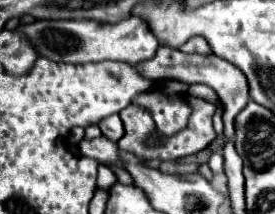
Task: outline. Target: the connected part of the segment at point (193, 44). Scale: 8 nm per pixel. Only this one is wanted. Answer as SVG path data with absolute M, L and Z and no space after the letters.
M195 36L189 39L184 45L179 47L183 53L187 51L189 54L198 53L198 54L207 54L211 51L211 48L207 41L201 36Z

